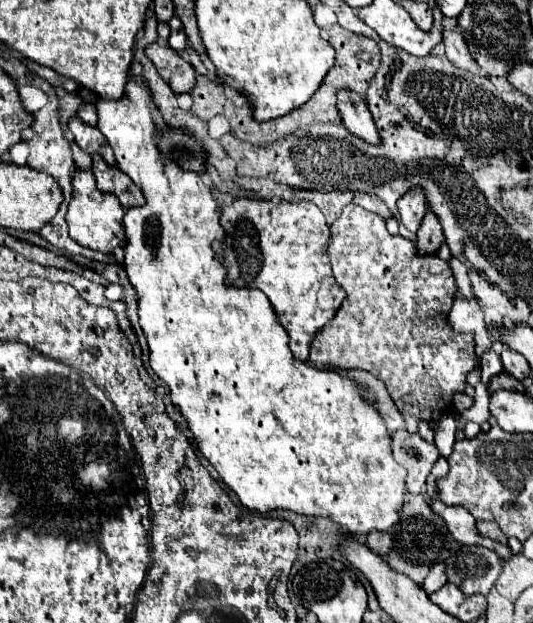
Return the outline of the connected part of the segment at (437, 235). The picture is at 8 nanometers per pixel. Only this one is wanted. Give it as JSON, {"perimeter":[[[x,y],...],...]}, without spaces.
{"perimeter":[[[427,211],[421,225],[419,225],[419,229],[417,229],[417,251],[421,255],[437,253],[437,249],[443,241],[445,241],[445,237],[443,237],[441,223],[437,221],[435,213]]]}

